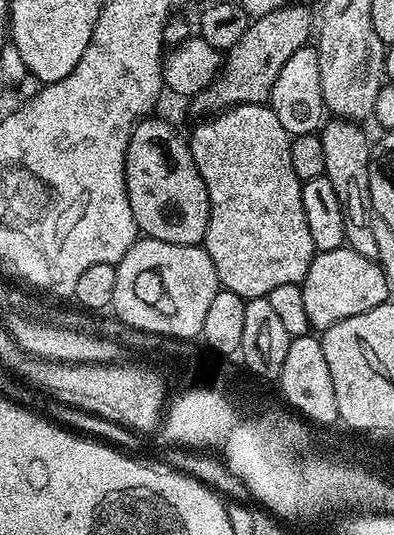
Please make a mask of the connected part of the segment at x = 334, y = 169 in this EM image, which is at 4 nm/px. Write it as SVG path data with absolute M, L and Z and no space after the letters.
M330 121L321 128L320 134L324 145L324 169L336 197L340 197L340 209L344 213L345 246L364 257L377 260L376 237L372 234L375 221L370 188L370 148L371 140L361 131L354 121Z

